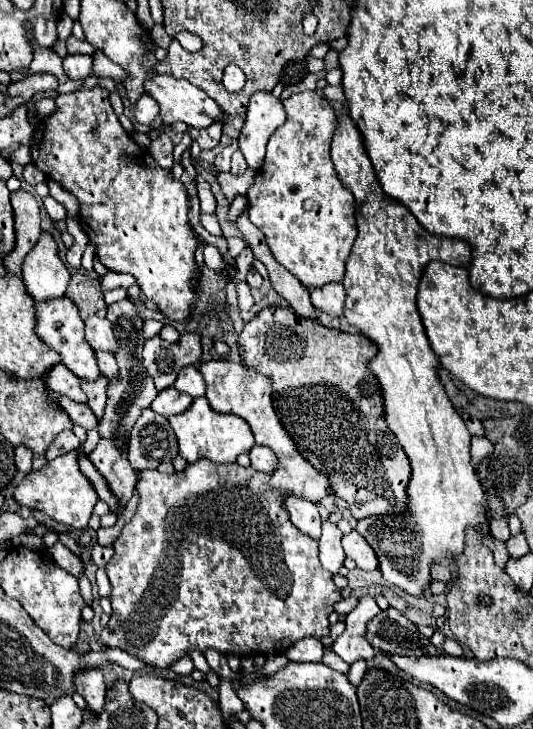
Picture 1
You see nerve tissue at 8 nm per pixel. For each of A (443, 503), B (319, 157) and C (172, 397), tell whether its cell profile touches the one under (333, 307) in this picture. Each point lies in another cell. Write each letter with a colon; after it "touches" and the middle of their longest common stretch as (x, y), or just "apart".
A: touches (345, 297)
B: touches (323, 284)
C: apart

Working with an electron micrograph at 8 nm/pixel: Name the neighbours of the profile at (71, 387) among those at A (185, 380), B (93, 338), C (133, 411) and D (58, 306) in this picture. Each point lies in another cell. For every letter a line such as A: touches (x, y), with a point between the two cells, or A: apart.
A: apart
B: apart
C: apart
D: touches (71, 371)

